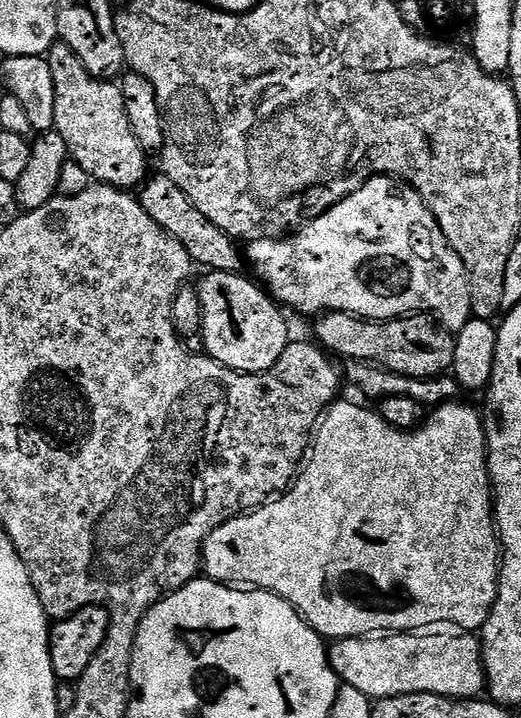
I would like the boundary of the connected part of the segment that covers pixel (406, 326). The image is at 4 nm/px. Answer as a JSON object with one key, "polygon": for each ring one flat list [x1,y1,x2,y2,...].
{"polygon":[[326,312,315,324,315,339,320,347,333,357,341,356,344,362,376,364,415,380,435,380,445,375,454,362,453,333,424,314,402,316,398,320,366,320,362,316,351,316,349,312]]}

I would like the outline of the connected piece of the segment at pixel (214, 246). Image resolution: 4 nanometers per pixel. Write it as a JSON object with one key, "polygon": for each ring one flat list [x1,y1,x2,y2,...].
{"polygon":[[149,175,139,189,138,199,142,210,146,210,146,214,150,214,150,218,154,218,154,222,158,222,158,226,170,234,170,238,182,242,182,250,190,254,193,265,200,267,201,264,204,270,213,272,240,274,245,271,246,260,241,249,240,252,236,249,239,248,237,241,218,230,218,226,214,226,214,222,210,222,210,218,206,218,206,214,202,214,202,210,198,210,198,206,194,206,194,202,190,202,190,198,186,198,184,191,176,183,170,182,168,176]]}

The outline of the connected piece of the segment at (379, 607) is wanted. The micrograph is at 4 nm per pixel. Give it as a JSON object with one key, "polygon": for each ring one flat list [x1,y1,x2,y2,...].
{"polygon":[[337,402,324,413,318,427,314,432,314,443,310,448,310,455,303,465,302,471,297,475,295,484,288,489,282,496,277,496,271,504,266,504,262,508,256,509,243,516,235,516,233,520,227,520,218,530,211,532,204,543,202,549,202,572,207,579,219,580,220,583,229,586,247,586,252,590,263,590,273,592,281,596,286,602,290,602,293,609,306,621,311,631,327,638,329,641,349,640,351,636,371,636,373,634,412,634,417,630,428,630,431,624,457,624,460,630,480,630,483,629,484,623,492,615,492,603,496,601,496,593,500,586,500,565,502,563,502,549,500,546,500,537,496,531,496,518,494,515,494,497,492,495,492,480,488,476,488,436,484,432,484,420,468,404,461,402,449,402,439,405,436,412,427,417,424,423,418,428,412,429,411,432,404,432,400,428,395,428,387,424,379,414,379,411,368,408,359,408,356,404,343,404]]}

